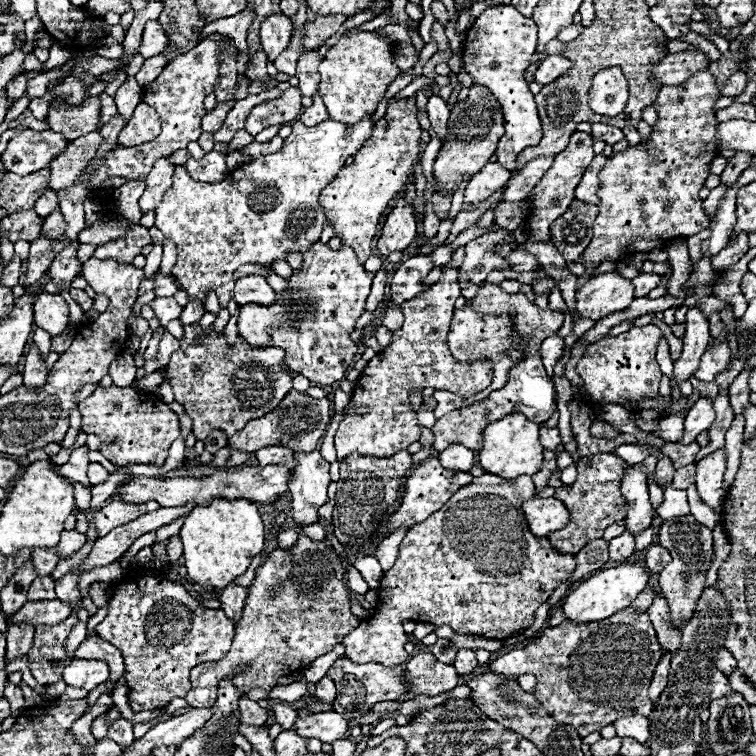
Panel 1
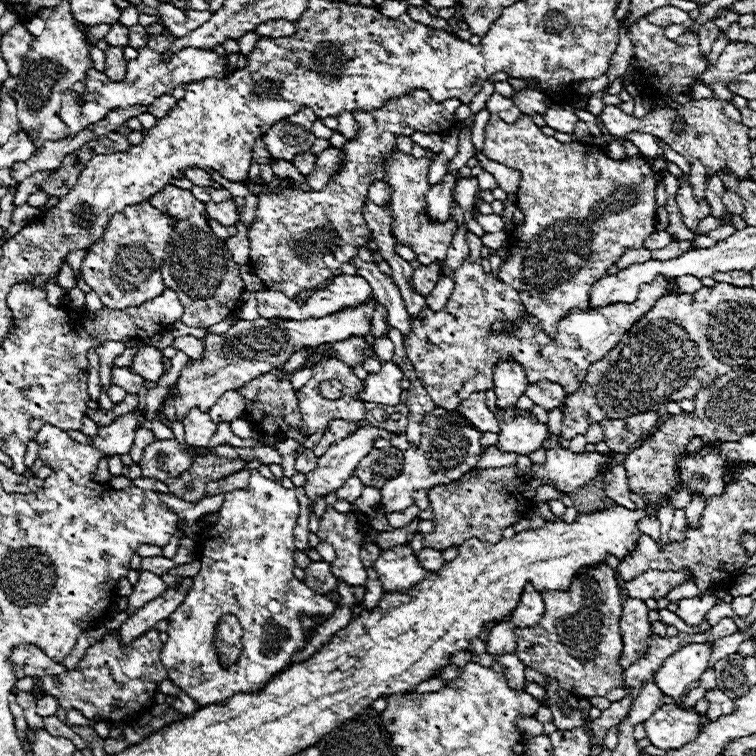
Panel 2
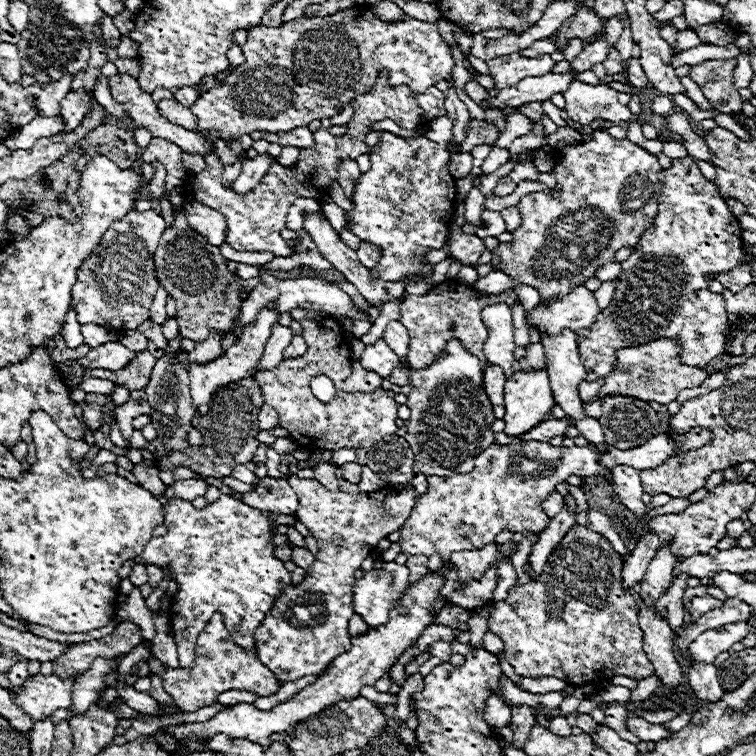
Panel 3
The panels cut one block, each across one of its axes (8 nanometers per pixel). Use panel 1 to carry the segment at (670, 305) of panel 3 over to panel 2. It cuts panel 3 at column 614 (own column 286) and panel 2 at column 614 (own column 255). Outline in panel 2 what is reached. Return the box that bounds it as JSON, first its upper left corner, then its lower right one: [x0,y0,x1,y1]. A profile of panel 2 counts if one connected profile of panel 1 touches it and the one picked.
[404,232,670,410]

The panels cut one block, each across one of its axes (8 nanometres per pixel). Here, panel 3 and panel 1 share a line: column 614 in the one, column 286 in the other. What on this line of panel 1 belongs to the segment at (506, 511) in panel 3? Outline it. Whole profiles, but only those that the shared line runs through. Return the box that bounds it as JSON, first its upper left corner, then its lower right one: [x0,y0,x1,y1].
[256,446,296,466]

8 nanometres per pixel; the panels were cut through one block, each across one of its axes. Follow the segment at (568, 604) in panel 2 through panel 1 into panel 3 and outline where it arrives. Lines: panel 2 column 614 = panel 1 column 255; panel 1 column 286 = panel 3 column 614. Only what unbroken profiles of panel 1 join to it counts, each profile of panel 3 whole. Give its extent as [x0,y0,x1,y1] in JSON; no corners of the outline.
[488,524,654,684]

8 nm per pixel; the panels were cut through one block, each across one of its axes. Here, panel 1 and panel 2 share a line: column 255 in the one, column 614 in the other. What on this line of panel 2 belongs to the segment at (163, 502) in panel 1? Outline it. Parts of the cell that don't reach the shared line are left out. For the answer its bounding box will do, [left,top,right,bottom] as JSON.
[604,466,636,510]

